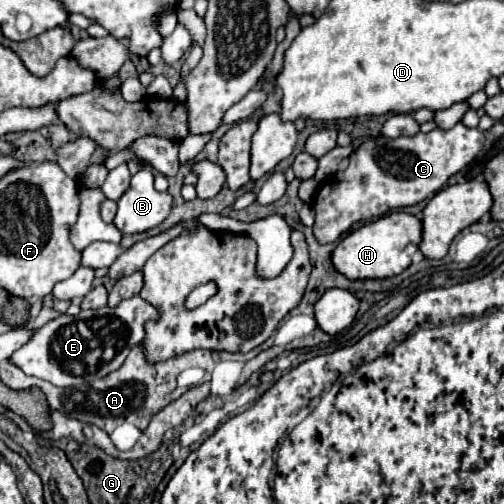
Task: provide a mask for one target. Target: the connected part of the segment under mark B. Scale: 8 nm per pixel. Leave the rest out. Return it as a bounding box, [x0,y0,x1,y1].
[114,168,172,234]

